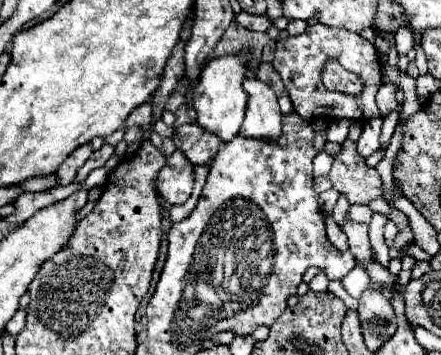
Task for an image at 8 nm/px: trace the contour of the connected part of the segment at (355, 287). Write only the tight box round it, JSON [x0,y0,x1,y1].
[341,265,379,297]

